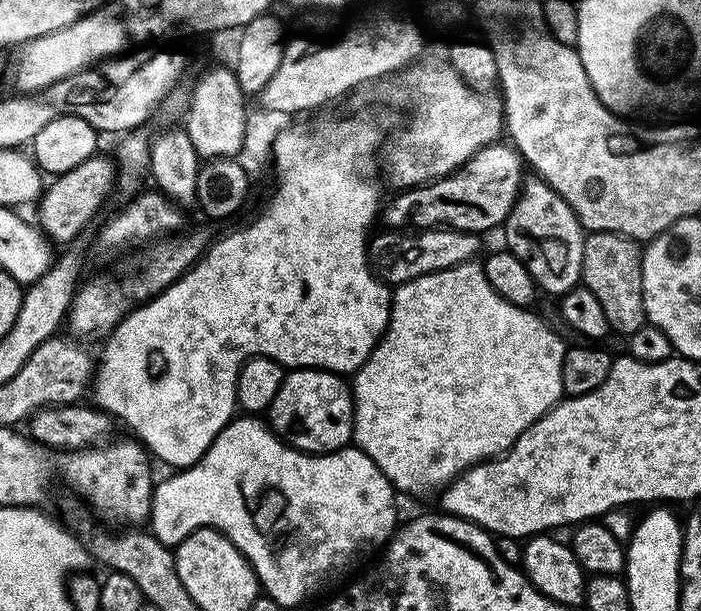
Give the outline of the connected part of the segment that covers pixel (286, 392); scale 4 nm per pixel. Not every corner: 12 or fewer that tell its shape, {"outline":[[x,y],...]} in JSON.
{"outline":[[322,368],[285,375],[266,416],[301,452],[352,440],[352,389]]}

